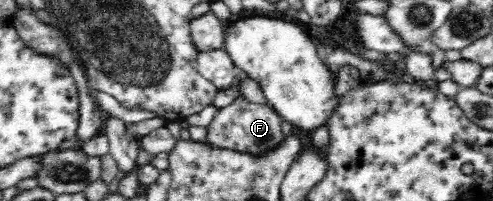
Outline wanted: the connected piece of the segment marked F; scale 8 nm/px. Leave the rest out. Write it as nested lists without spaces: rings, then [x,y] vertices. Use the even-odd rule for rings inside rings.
[[[237,98],[233,104],[219,108],[211,124],[205,128],[205,144],[210,149],[233,150],[249,154],[253,158],[265,158],[273,150],[280,149],[286,139],[282,129],[283,118],[268,103],[249,102],[246,98]]]

